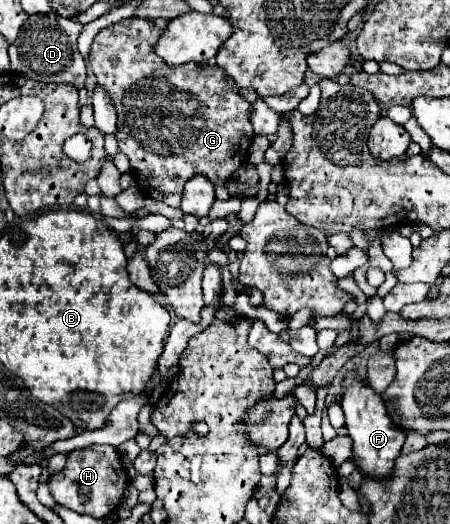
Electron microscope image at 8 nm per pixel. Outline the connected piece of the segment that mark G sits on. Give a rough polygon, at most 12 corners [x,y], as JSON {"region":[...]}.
{"region":[[143,18],[99,30],[93,74],[139,190],[179,206],[247,160],[251,104],[171,68]]}

